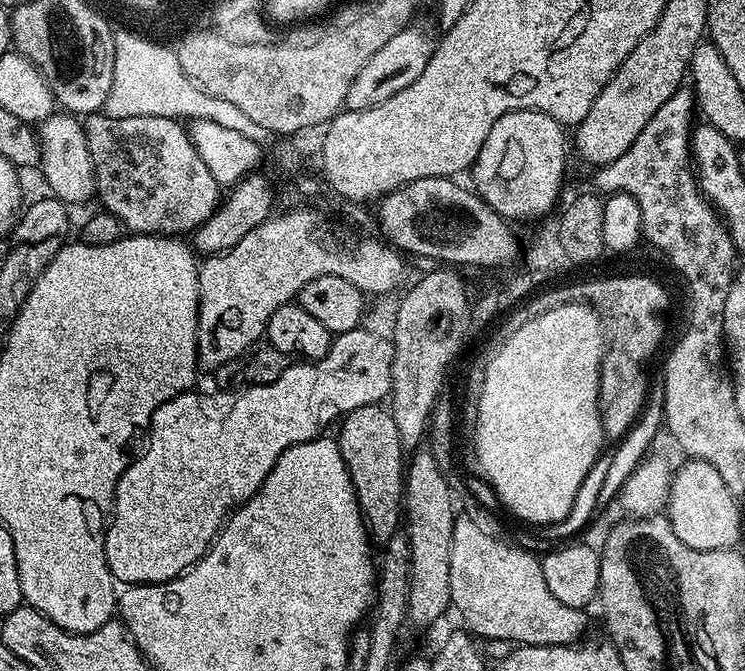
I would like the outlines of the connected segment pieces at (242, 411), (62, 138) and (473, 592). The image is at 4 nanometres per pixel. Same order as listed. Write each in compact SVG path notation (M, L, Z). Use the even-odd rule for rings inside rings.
M361 326L341 332L335 337L330 346L330 350L321 360L315 362L292 362L292 364L280 370L277 377L268 384L249 384L239 390L213 390L214 392L196 392L189 390L162 402L158 410L154 410L152 420L146 429L148 445L144 448L144 453L140 457L133 459L128 465L128 469L118 478L116 493L112 499L112 510L110 519L107 521L104 530L104 553L106 562L113 580L124 586L134 584L165 584L168 580L173 580L184 575L192 565L196 564L204 557L205 552L212 547L213 540L216 539L221 528L224 527L230 513L237 506L250 499L252 495L262 486L262 482L270 474L274 462L284 454L290 446L301 444L307 440L317 439L320 432L328 423L339 421L348 415L349 412L358 410L367 404L380 404L389 399L392 391L392 341L387 335L379 336L376 332L367 332L367 327Z
M56 110L40 121L38 137L40 144L38 168L39 171L44 171L44 180L48 183L47 191L69 206L84 204L88 199L93 199L96 196L96 179L83 123L75 115Z
M459 515L453 524L450 546L449 594L453 609L457 610L469 633L475 637L492 640L513 640L516 646L562 646L575 644L588 628L585 609L566 606L550 594L546 578L542 574L541 557L531 556L524 548L515 548L486 532L476 521Z

